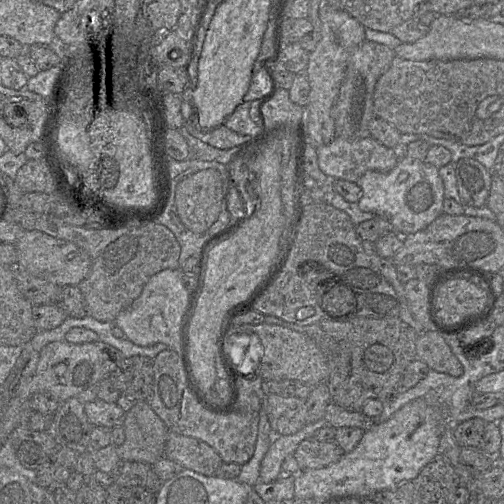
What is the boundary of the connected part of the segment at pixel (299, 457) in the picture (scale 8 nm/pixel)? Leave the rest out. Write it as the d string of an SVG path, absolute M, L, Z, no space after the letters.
M313 437L304 439L293 452L300 470L318 469L338 461L343 449L334 441L317 441Z

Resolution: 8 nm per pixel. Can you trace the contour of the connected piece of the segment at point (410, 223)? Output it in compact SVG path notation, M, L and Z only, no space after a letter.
M403 156L389 172L367 171L356 182L361 189L358 207L391 223L401 236L414 234L443 213L444 186L438 169Z

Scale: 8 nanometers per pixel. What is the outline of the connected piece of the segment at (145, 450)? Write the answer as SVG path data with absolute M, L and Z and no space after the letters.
M135 401L122 427L125 440L116 447L120 461L153 465L163 457L168 429L146 401Z

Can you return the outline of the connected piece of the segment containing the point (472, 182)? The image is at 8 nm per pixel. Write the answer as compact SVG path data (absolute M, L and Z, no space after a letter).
M461 158L454 164L456 185L464 206L486 205L492 172L473 158Z

